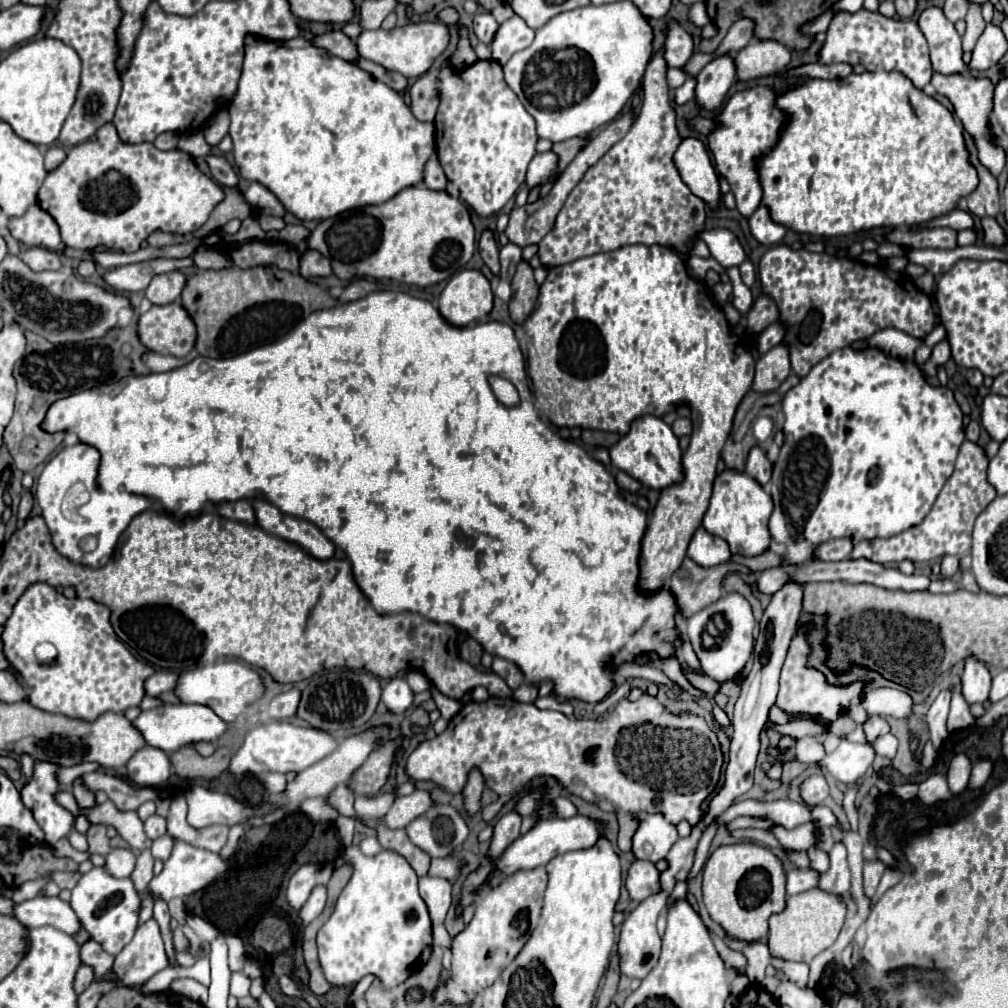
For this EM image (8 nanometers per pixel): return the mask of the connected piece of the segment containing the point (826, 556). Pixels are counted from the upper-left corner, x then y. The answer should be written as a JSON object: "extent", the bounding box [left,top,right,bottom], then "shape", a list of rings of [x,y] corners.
{"extent":[815,537,853,561],"shape":[[[841,537],[841,539],[823,543],[815,551],[815,557],[821,561],[841,561],[841,559],[847,559],[851,551],[853,551],[853,541],[849,541],[849,537]]]}

